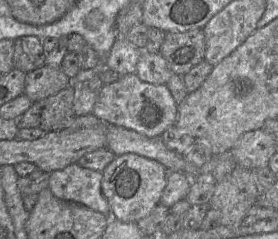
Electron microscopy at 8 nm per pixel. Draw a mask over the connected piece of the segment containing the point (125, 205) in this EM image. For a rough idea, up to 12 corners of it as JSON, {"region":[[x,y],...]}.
{"region":[[135,153],[102,171],[118,220],[137,223],[160,203],[168,169]]}

